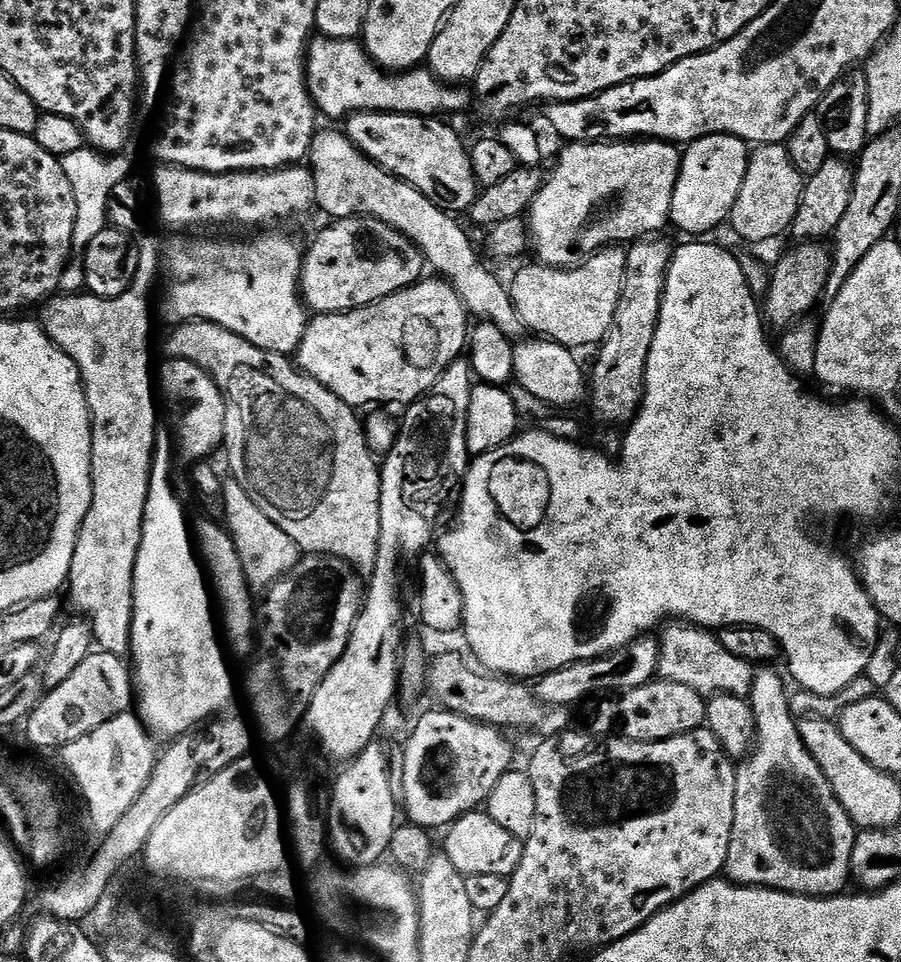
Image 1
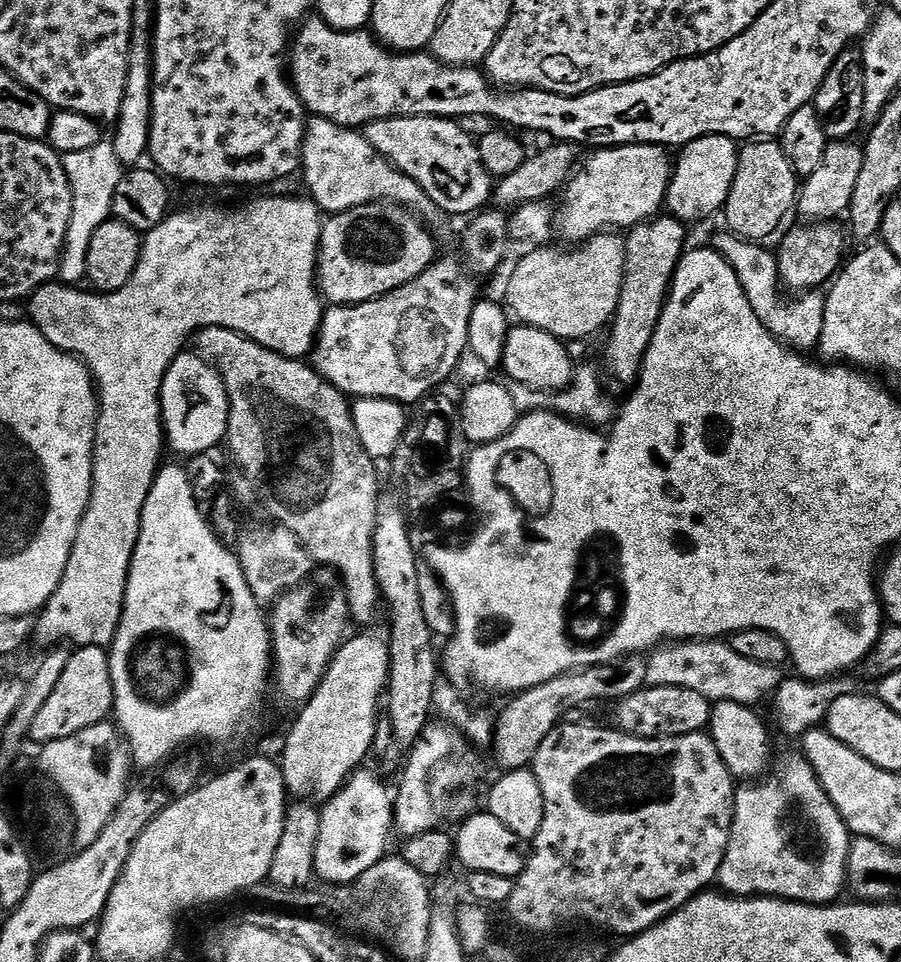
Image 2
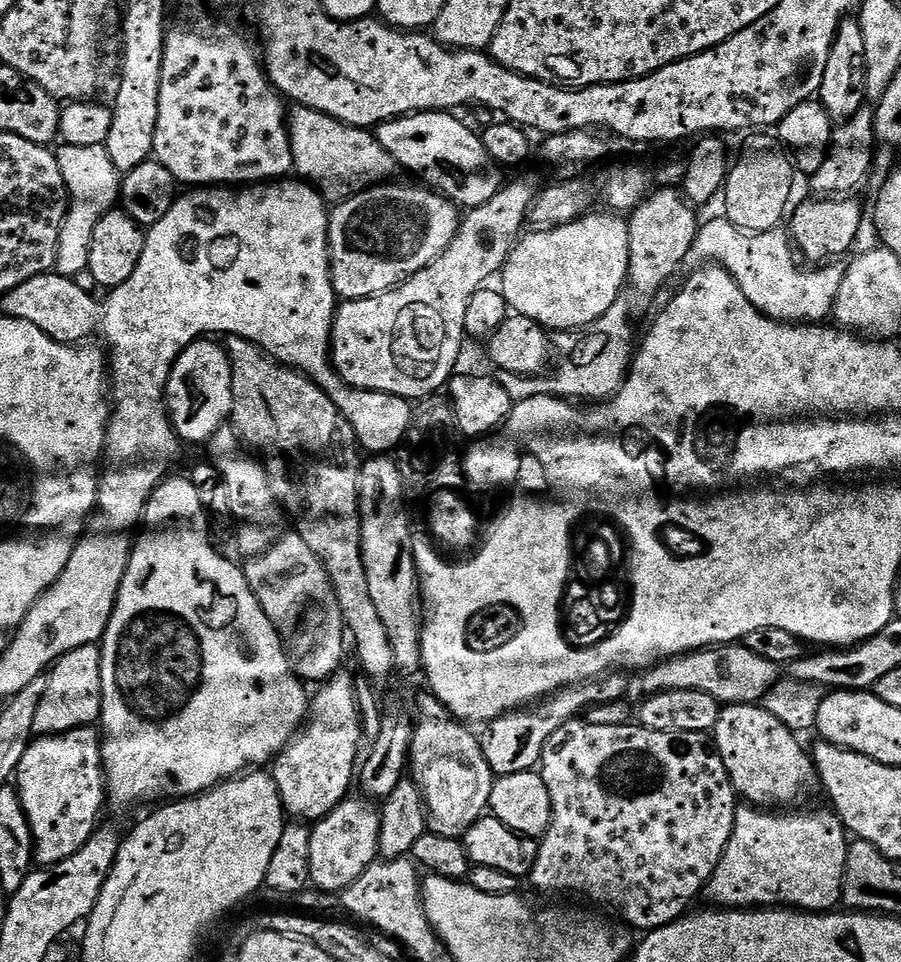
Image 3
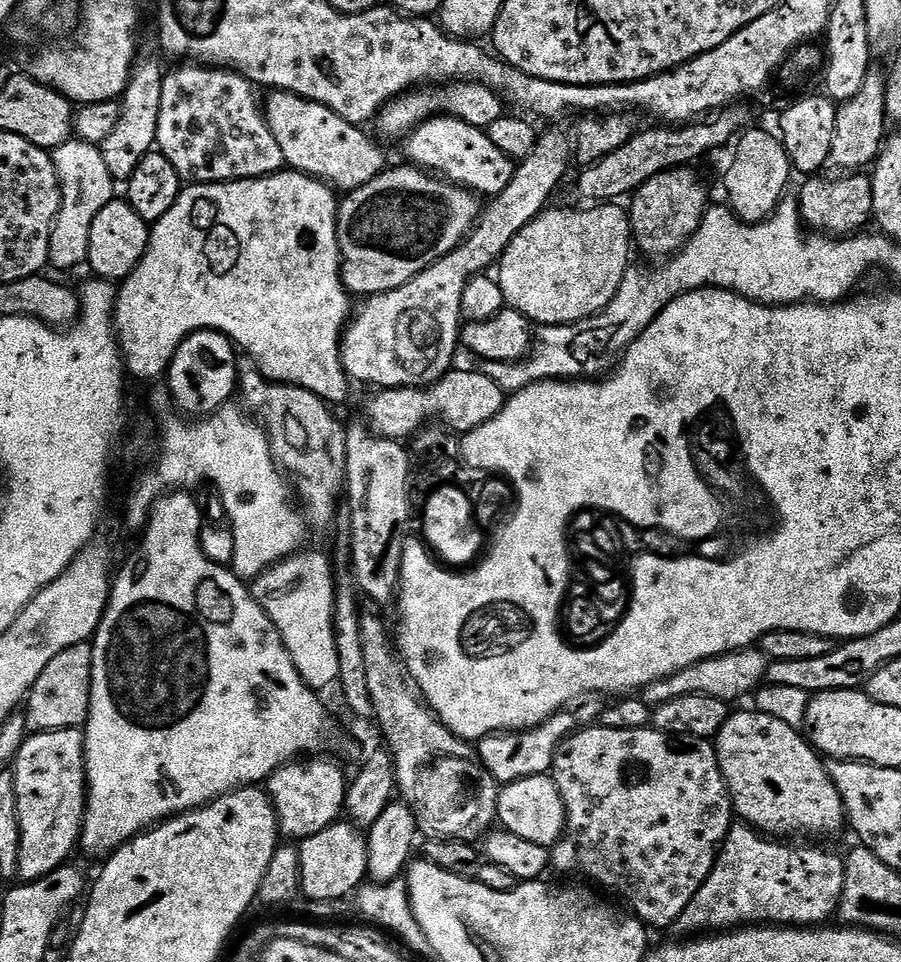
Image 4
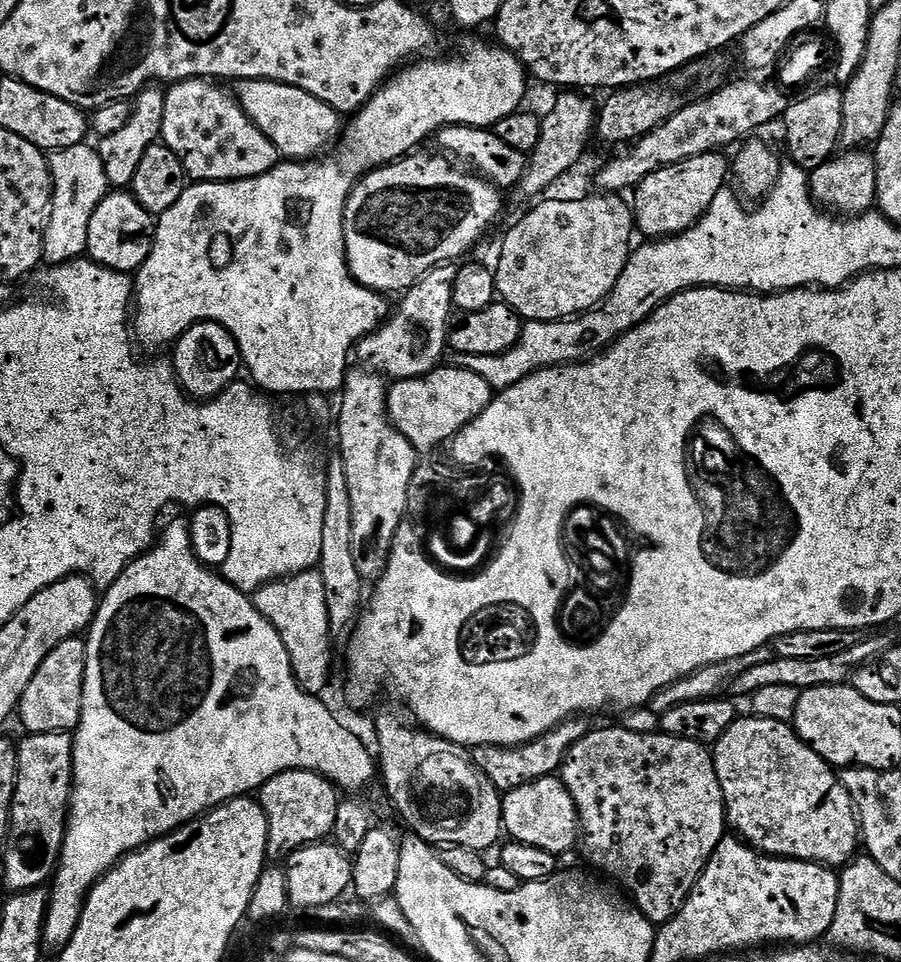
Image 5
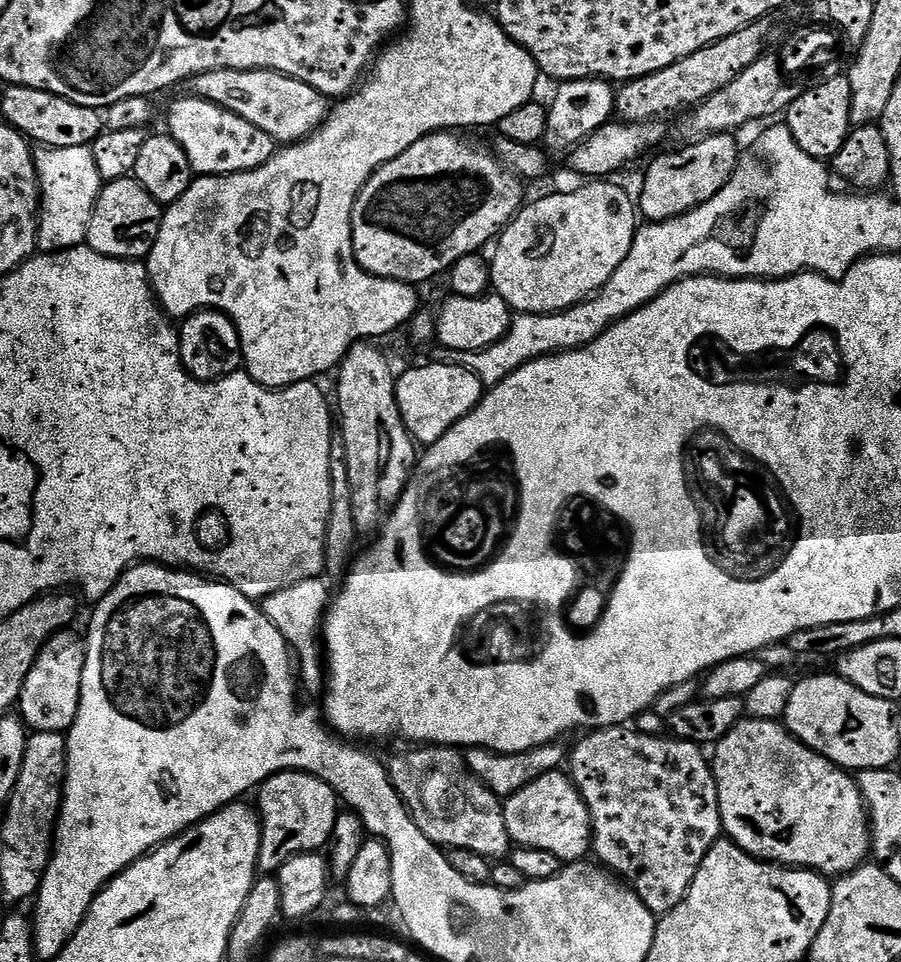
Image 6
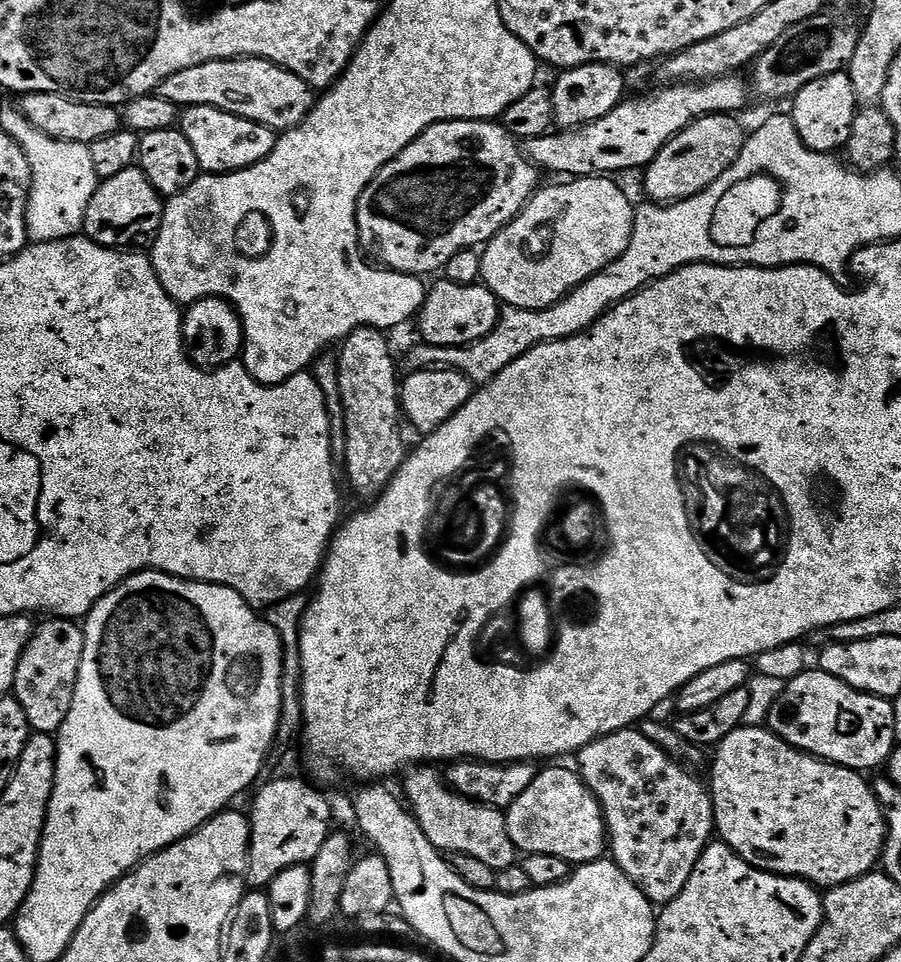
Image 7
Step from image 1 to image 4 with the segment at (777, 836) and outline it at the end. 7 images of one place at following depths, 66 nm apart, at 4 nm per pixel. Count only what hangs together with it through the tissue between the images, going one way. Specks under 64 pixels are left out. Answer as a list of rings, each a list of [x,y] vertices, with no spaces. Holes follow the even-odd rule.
[[[743,822],[733,823],[728,830],[728,836],[721,844],[719,853],[716,857],[716,865],[710,870],[710,874],[706,878],[706,882],[702,882],[702,886],[698,890],[698,894],[694,894],[694,898],[690,902],[690,906],[686,906],[686,910],[676,920],[674,925],[675,931],[688,932],[684,934],[704,934],[709,930],[735,930],[745,926],[791,926],[793,928],[810,928],[813,926],[823,925],[831,916],[837,915],[840,907],[840,899],[842,898],[842,886],[844,885],[844,861],[838,855],[832,852],[823,852],[820,848],[795,848],[795,843],[781,842],[776,838],[769,838],[756,831],[751,824]]]

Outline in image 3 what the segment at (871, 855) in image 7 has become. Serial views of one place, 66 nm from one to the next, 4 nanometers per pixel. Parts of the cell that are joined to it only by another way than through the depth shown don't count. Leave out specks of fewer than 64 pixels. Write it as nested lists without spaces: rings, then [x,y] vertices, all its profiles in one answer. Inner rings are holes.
[[[729,704],[721,707],[720,717],[716,723],[716,731],[714,733],[714,747],[716,753],[722,758],[722,766],[726,766],[726,774],[730,778],[732,783],[732,789],[736,792],[737,797],[741,801],[747,802],[749,805],[755,806],[761,810],[776,810],[781,806],[796,806],[799,800],[804,800],[812,791],[817,791],[818,781],[816,779],[816,767],[812,765],[812,757],[807,747],[803,748],[800,745],[801,737],[797,733],[788,729],[778,718],[774,718],[773,714],[767,712],[767,710],[760,704]]]

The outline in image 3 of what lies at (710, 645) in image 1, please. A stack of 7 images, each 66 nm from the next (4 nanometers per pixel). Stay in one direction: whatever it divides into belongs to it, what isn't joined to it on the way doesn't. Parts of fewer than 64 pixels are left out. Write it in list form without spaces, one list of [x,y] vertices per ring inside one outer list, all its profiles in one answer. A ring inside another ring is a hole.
[[[737,642],[727,646],[705,648],[698,652],[685,652],[683,656],[673,656],[671,660],[662,660],[645,668],[636,677],[633,675],[628,684],[627,699],[632,702],[648,700],[656,694],[672,690],[702,690],[702,694],[710,694],[721,706],[729,704],[760,704],[765,694],[782,679],[781,665],[754,654],[743,643]]]

